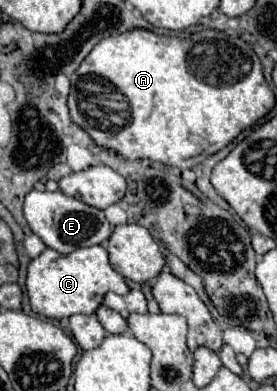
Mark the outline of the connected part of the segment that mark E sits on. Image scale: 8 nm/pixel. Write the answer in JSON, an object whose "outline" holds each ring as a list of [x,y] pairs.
{"outline":[[[30,191],[24,199],[24,219],[32,233],[36,233],[46,247],[56,249],[62,255],[72,253],[72,249],[78,247],[90,247],[100,245],[112,235],[112,225],[104,217],[104,211],[94,209],[74,197],[64,195],[62,191]]]}

